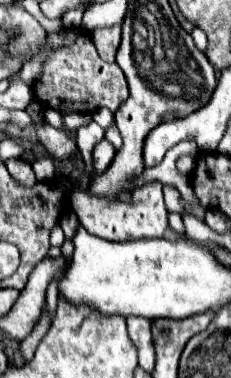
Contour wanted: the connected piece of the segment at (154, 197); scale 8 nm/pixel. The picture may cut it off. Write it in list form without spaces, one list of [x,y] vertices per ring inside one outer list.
[[[146,182],[136,188],[132,194],[132,204],[120,202],[120,200],[108,200],[108,198],[96,198],[90,196],[84,190],[74,190],[70,194],[72,208],[80,220],[80,224],[94,236],[100,238],[116,238],[120,242],[124,240],[136,240],[144,234],[148,238],[162,238],[168,228],[168,210],[162,200],[162,184],[160,182]]]

